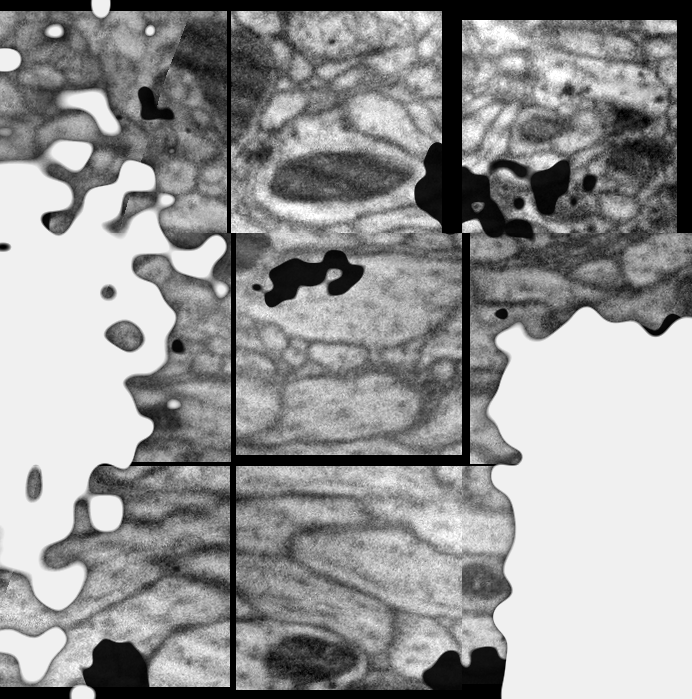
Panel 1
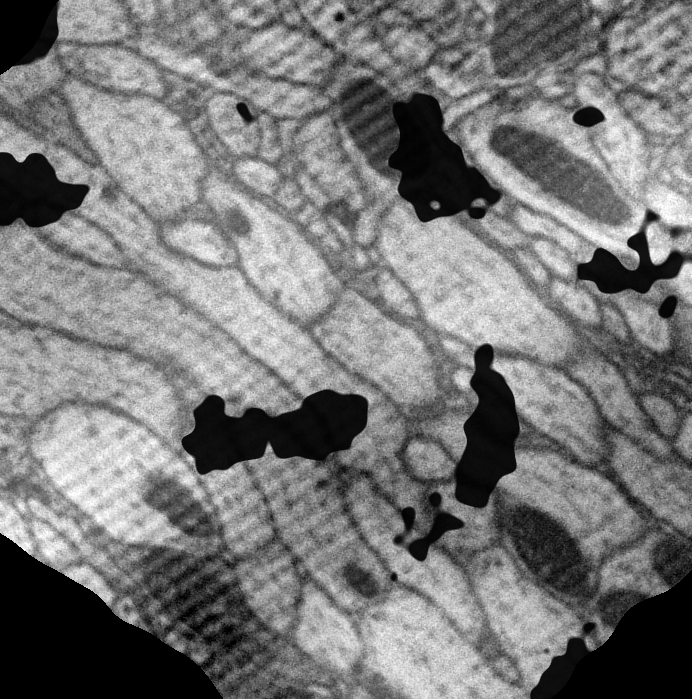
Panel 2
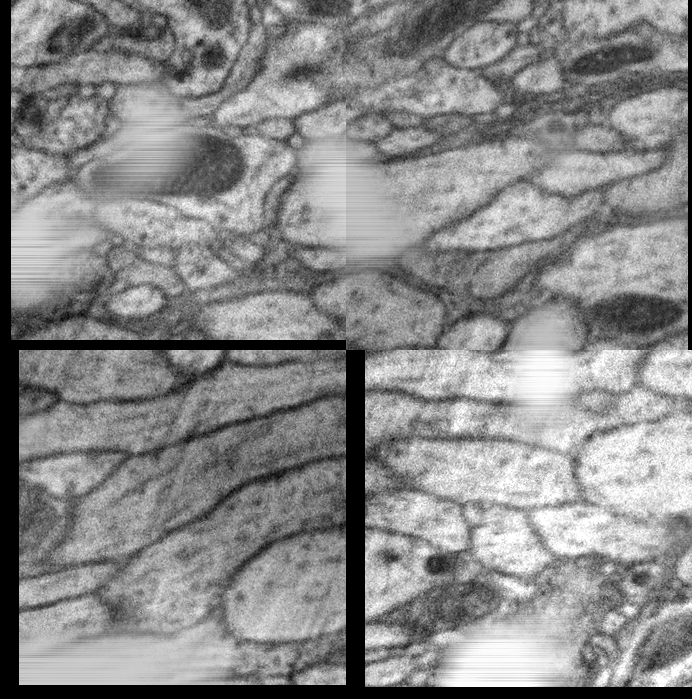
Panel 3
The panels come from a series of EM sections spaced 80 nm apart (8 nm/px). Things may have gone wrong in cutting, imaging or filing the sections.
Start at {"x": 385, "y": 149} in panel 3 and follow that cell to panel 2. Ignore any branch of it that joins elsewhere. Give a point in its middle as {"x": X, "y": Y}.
{"x": 579, "y": 303}

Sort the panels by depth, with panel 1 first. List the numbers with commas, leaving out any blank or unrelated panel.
1, 2, 3

